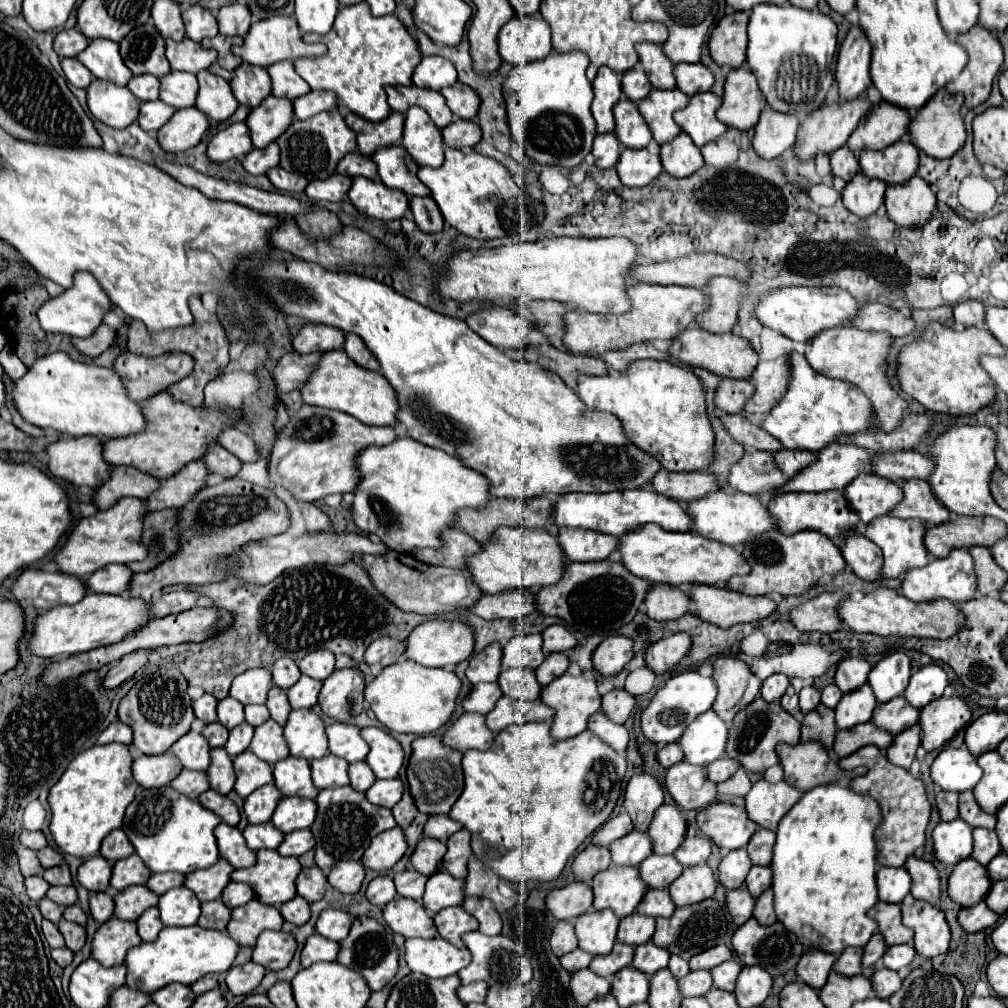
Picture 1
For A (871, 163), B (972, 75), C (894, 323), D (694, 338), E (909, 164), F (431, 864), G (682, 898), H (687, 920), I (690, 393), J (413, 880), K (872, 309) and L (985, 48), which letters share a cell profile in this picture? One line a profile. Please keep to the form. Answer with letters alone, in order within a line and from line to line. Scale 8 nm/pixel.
A E
B L
C K
D
F
G
H
I
J

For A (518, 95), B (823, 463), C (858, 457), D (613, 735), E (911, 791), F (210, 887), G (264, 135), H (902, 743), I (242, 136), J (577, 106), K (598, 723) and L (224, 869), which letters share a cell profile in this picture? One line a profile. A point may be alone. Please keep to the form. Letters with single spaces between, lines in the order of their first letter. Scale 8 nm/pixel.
A J
B C
D K
E
F L
G
H
I

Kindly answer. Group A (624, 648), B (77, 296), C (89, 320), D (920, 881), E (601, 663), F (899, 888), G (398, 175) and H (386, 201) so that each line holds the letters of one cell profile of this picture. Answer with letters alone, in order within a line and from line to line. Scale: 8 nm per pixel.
A E
B C
D
F
G
H

